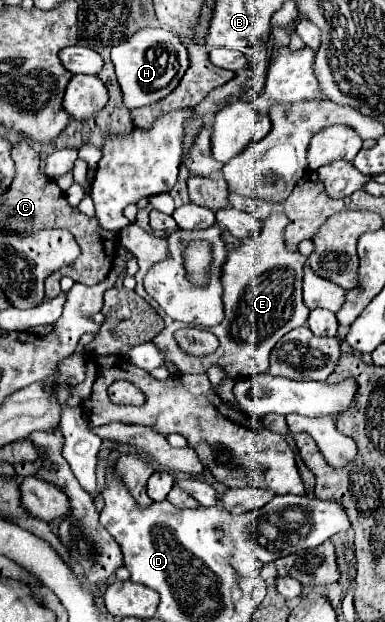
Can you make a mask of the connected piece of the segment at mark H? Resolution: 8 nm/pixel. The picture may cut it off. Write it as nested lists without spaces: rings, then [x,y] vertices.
[[[140,28],[126,42],[112,48],[112,62],[128,108],[148,106],[168,96],[180,84],[190,66],[188,50],[178,34],[164,28]]]

